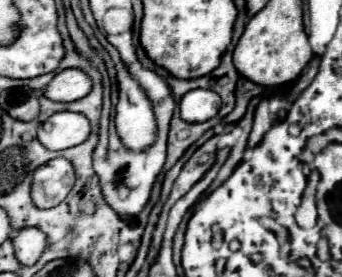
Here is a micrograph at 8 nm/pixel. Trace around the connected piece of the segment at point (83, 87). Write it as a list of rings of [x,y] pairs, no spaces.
[[[69,68],[55,74],[55,78],[47,84],[43,94],[55,102],[73,102],[89,94],[89,90],[91,90],[91,78],[77,68]]]

